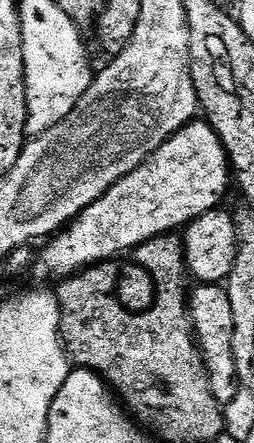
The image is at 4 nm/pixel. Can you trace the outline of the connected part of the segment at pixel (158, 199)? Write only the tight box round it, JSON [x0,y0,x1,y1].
[37,119,232,279]

